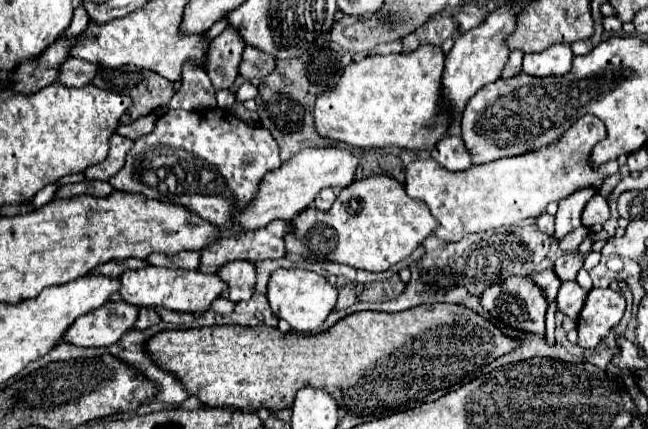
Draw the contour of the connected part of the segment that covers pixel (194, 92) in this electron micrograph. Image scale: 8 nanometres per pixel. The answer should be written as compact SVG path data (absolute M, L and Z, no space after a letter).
M192 59L184 65L182 71L184 73L182 73L180 89L174 93L174 97L168 105L172 109L186 109L186 111L216 107L216 97L214 97L216 91L212 87L206 71L198 69Z

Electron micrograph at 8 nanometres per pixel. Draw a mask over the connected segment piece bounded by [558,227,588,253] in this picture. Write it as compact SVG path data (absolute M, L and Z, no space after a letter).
M578 227L578 229L574 229L572 233L568 233L564 239L560 239L560 241L558 241L558 247L560 247L562 251L566 251L566 253L578 251L578 247L580 247L580 243L584 241L586 235L588 235L588 229L586 229L586 227Z

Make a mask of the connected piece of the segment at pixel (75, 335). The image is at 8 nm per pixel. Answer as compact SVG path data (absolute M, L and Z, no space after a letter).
M122 301L104 303L98 311L90 311L70 325L62 341L78 347L108 347L132 329L136 317L138 307L130 307Z

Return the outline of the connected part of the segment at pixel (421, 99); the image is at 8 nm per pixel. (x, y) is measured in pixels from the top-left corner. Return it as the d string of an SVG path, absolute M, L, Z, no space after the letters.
M418 47L408 55L370 55L358 63L350 63L338 83L316 99L316 133L322 139L362 149L422 149L434 145L448 129L440 99L442 71L444 53L436 47Z

